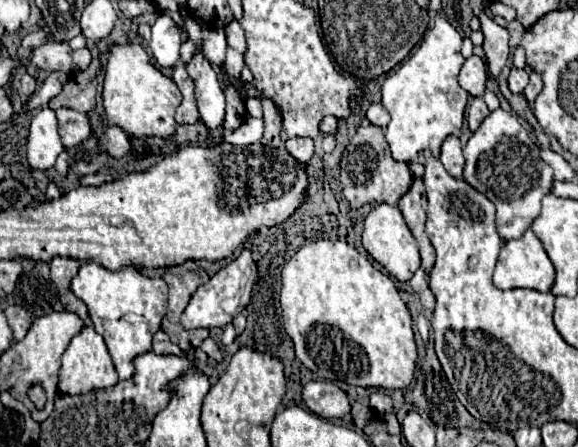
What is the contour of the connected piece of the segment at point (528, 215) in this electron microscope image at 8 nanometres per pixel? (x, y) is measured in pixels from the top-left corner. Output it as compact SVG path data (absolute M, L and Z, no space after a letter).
M493 111L471 135L465 153L463 179L487 195L497 207L497 231L509 241L523 235L541 211L541 199L551 191L553 169L539 157L539 147L515 113Z

